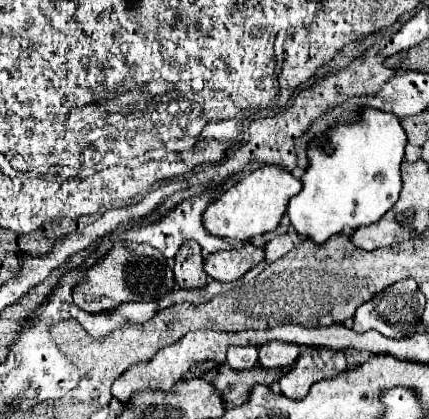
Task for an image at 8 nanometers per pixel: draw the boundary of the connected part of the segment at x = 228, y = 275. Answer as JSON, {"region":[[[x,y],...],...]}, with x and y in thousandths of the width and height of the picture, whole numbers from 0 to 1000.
{"region":[[[576,578],[552,597],[497,601],[497,611],[478,611],[478,649],[501,668],[538,673],[562,663],[594,630],[604,630],[613,611],[613,592],[599,592],[585,578]]]}

